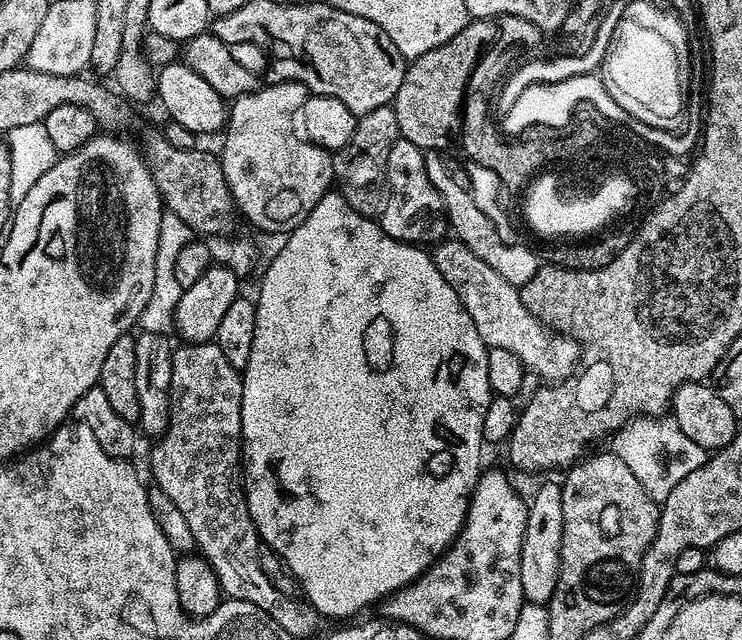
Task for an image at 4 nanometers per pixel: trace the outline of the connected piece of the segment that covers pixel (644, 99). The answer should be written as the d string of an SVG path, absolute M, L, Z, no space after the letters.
M634 4L621 15L598 69L610 98L614 98L614 102L618 102L618 106L622 106L622 110L626 110L627 114L632 114L634 118L638 118L638 122L651 128L676 130L676 127L684 120L684 104L688 104L690 100L686 94L682 94L684 80L686 80L684 58L680 66L680 54L676 46L672 46L672 44L678 44L676 40L680 36L684 36L684 32L676 18L656 10L654 6Z

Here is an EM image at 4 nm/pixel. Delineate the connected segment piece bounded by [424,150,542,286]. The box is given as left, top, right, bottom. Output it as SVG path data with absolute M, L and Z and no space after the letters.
M428 150L424 152L424 161L426 170L430 174L430 182L434 182L434 186L440 192L444 211L455 239L462 241L470 250L474 250L474 254L478 258L482 258L482 262L486 262L486 266L490 266L490 270L498 270L498 274L502 274L502 278L506 278L506 282L517 286L523 286L526 282L530 282L530 278L534 278L534 274L542 266L540 256L532 248L528 249L523 242L512 245L502 242L494 220L478 208L478 203L475 202L469 185L463 179L460 181L452 173L451 166L444 164L444 160L440 156L443 155L439 151Z

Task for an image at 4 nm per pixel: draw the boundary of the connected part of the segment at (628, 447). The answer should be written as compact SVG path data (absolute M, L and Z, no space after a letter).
M670 414L637 415L623 428L611 433L611 440L610 451L622 458L626 466L630 466L634 478L642 482L642 490L646 490L646 494L650 494L650 498L657 502L664 501L670 490L674 490L674 486L678 486L678 482L682 482L682 478L690 474L690 470L698 470L698 466L707 462L709 457L709 453L698 446L698 442L682 434L678 422Z

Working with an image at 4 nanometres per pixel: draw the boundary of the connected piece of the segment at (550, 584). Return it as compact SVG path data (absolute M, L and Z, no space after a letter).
M544 484L527 501L528 518L522 544L522 590L529 604L547 605L558 586L562 550L562 487Z

